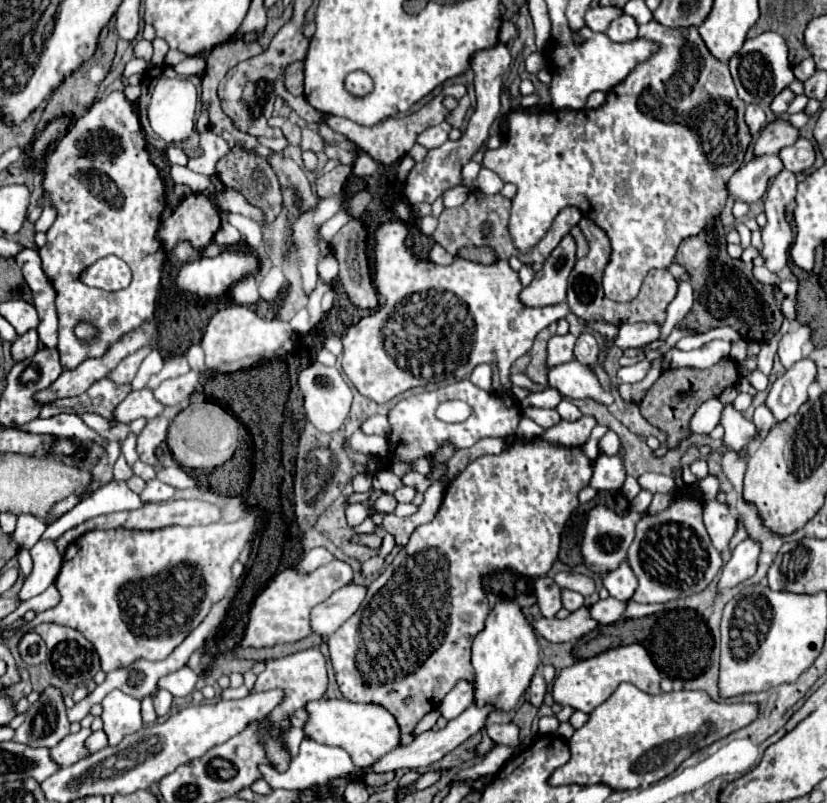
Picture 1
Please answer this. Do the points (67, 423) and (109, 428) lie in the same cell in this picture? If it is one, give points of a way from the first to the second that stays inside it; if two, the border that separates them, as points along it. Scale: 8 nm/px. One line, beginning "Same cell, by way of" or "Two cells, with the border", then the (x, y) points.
Two cells, with the border (79, 416), (83, 420), (83, 423), (87, 425), (87, 427), (90, 427), (93, 431), (96, 431), (101, 437), (104, 437), (107, 443)

